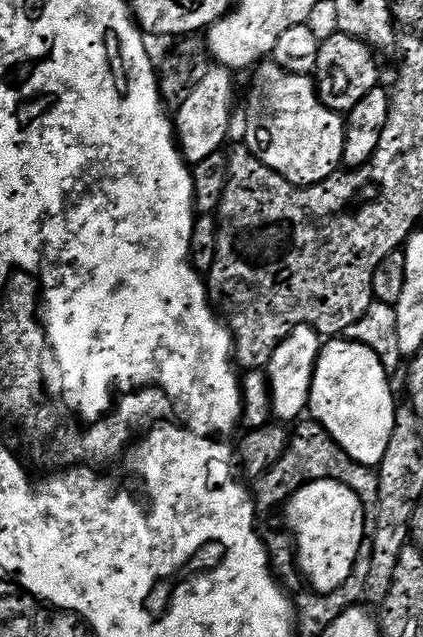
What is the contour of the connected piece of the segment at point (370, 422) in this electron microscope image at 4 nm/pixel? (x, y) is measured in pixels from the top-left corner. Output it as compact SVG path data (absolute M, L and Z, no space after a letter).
M345 337L321 344L312 377L309 414L314 414L313 422L320 424L352 461L371 469L377 469L384 461L396 425L398 407L390 383L391 376L386 374L380 357L366 345Z

